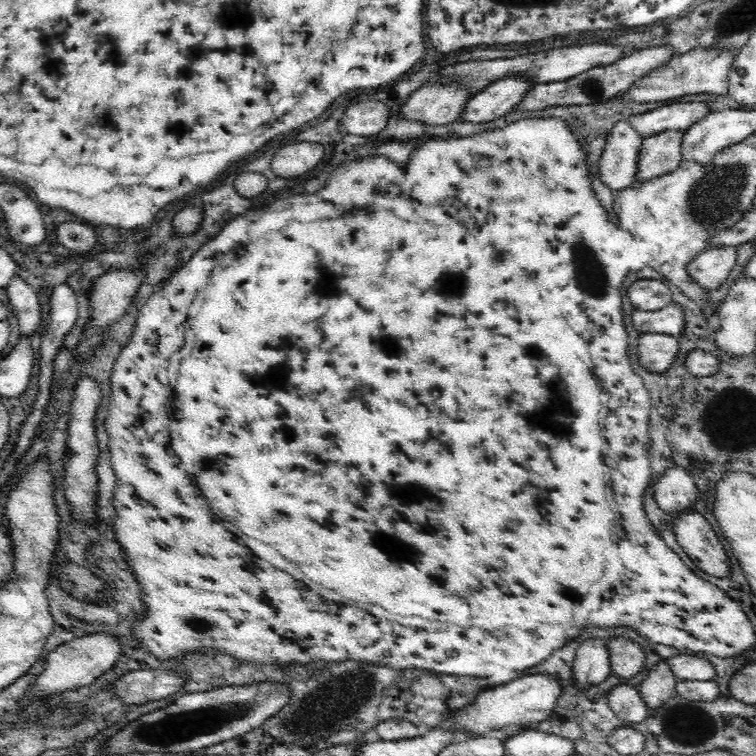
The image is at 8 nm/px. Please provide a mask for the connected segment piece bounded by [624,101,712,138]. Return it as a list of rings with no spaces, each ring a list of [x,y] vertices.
[[[674,102],[648,112],[632,114],[624,121],[628,121],[640,137],[646,138],[667,130],[684,131],[696,120],[704,118],[711,109],[711,105],[705,102]]]

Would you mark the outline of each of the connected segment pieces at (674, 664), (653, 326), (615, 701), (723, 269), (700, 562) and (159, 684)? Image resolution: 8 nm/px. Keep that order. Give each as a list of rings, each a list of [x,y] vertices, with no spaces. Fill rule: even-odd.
[[[678,654],[667,661],[677,681],[710,681],[715,680],[717,675],[714,665],[700,654]]]
[[[673,303],[655,311],[634,309],[631,312],[634,330],[640,334],[656,333],[678,338],[682,334],[682,310]]]
[[[620,683],[608,691],[606,698],[615,715],[622,720],[640,722],[648,714],[648,707],[640,696],[636,685],[630,686],[628,683]]]
[[[720,247],[704,250],[686,264],[686,273],[700,289],[712,291],[718,288],[736,262],[736,247]]]
[[[687,510],[675,517],[674,534],[688,558],[706,574],[726,578],[730,574],[728,556],[713,528],[698,512]]]
[[[172,669],[128,672],[114,682],[113,692],[123,704],[144,704],[150,700],[162,700],[184,686],[184,678]]]

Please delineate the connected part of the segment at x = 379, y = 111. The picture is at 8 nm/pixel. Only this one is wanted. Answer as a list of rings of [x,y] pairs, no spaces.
[[[360,101],[345,110],[339,129],[356,136],[372,136],[386,126],[390,115],[388,107],[380,101]]]

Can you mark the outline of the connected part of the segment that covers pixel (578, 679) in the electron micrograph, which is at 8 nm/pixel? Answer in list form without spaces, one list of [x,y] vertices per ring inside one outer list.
[[[592,636],[582,641],[575,653],[572,672],[575,678],[575,686],[580,690],[588,688],[590,684],[600,684],[602,680],[606,680],[606,676],[611,672],[610,655],[608,647],[608,637]]]

